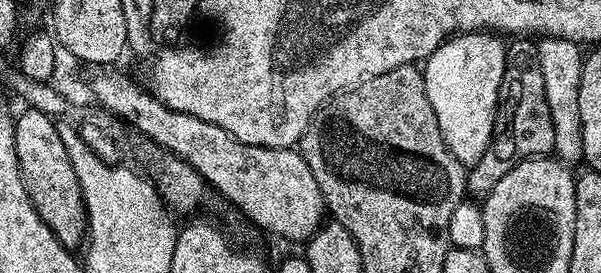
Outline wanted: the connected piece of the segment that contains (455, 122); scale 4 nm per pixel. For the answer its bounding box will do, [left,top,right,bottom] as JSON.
[423,31,507,168]

